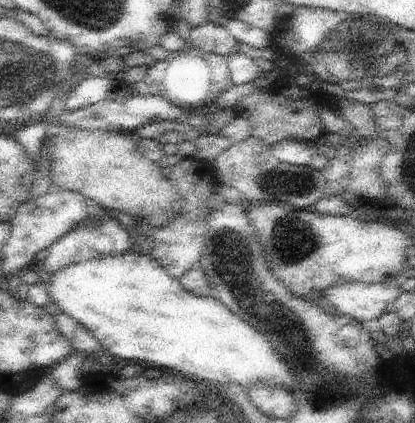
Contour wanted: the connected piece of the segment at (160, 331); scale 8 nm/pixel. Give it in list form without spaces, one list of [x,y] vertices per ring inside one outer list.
[[[138,251],[103,256],[65,266],[55,272],[45,285],[48,296],[62,313],[74,318],[89,330],[103,346],[104,352],[120,360],[144,360],[170,373],[196,378],[223,389],[228,383],[248,385],[282,385],[295,391],[295,371],[271,347],[267,338],[238,318],[220,300],[188,292],[150,255]]]

